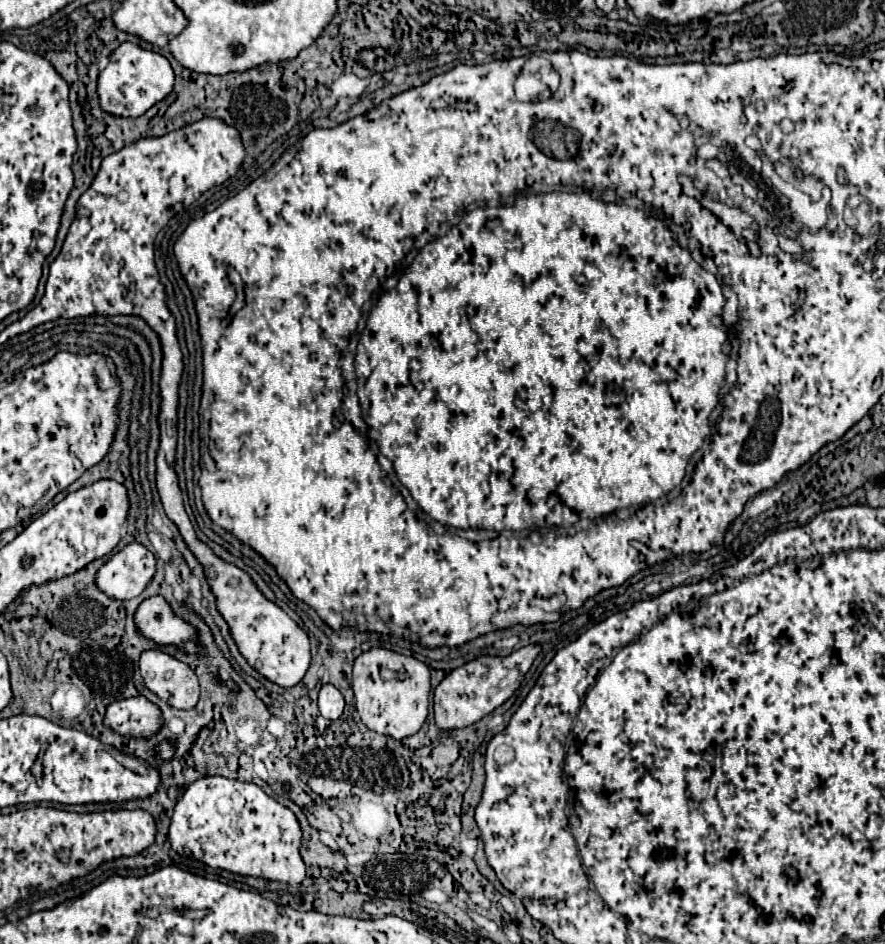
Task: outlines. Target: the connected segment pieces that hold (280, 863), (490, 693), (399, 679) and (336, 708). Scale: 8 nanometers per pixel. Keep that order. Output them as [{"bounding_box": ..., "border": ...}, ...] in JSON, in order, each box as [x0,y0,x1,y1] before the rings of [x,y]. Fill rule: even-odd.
[{"bounding_box":[170,775,306,885],"border":[[[218,775],[194,781],[176,803],[170,823],[170,843],[176,853],[210,867],[288,885],[306,879],[306,865],[298,853],[300,837],[300,825],[288,807],[252,783]]]},{"bounding_box":[436,645,538,731],"border":[[[528,645],[508,657],[478,657],[448,673],[446,679],[436,687],[436,727],[440,731],[464,729],[492,713],[520,687],[538,651],[538,645]]]},{"bounding_box":[354,649,428,739],"border":[[[370,649],[354,661],[354,701],[362,723],[382,735],[406,739],[420,731],[426,721],[426,689],[428,669],[414,657],[404,657],[386,649]]]},{"bounding_box":[318,685,346,721],"border":[[[322,685],[320,697],[318,697],[318,707],[320,707],[322,717],[336,721],[336,719],[342,715],[344,705],[346,705],[346,703],[344,703],[344,697],[342,697],[342,693],[340,693],[336,687],[332,687],[332,685]]]}]

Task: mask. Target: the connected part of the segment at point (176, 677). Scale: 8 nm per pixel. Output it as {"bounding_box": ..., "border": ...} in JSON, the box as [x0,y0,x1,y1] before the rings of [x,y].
{"bounding_box":[140,649,200,709],"border":[[[146,649],[140,655],[144,685],[176,709],[192,709],[198,703],[200,685],[192,667],[162,649]]]}

